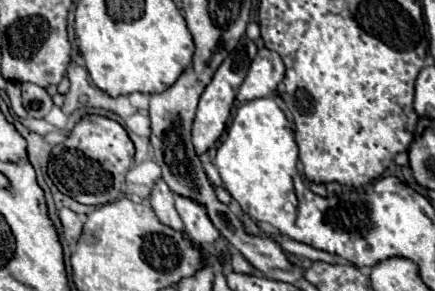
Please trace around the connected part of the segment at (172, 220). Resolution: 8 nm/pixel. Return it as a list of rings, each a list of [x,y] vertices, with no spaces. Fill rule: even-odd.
[[[160,178],[156,182],[156,186],[152,188],[152,194],[150,194],[150,204],[158,216],[158,220],[166,226],[172,226],[176,230],[182,230],[182,222],[180,222],[180,216],[176,214],[176,208],[174,208],[174,192],[168,188],[168,184]]]

